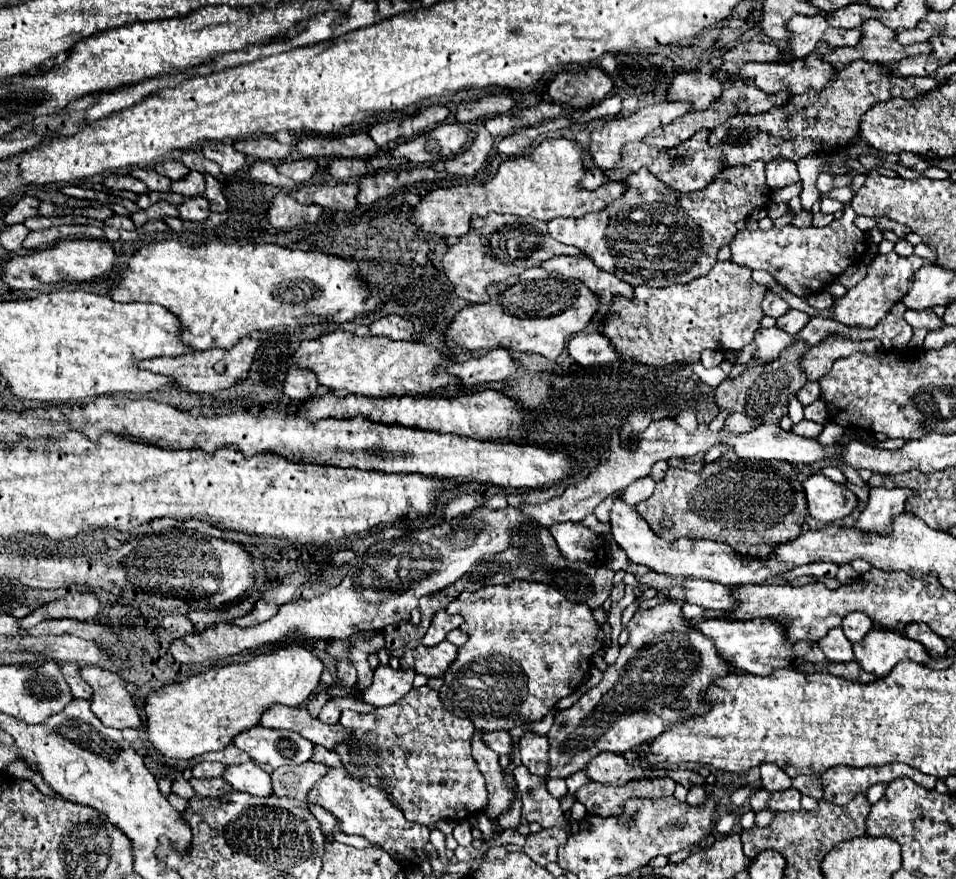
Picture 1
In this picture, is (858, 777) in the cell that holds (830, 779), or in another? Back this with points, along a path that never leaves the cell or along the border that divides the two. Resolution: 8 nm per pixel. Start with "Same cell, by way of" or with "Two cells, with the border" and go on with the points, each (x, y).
Same cell, by way of (849, 780), (858, 778)

